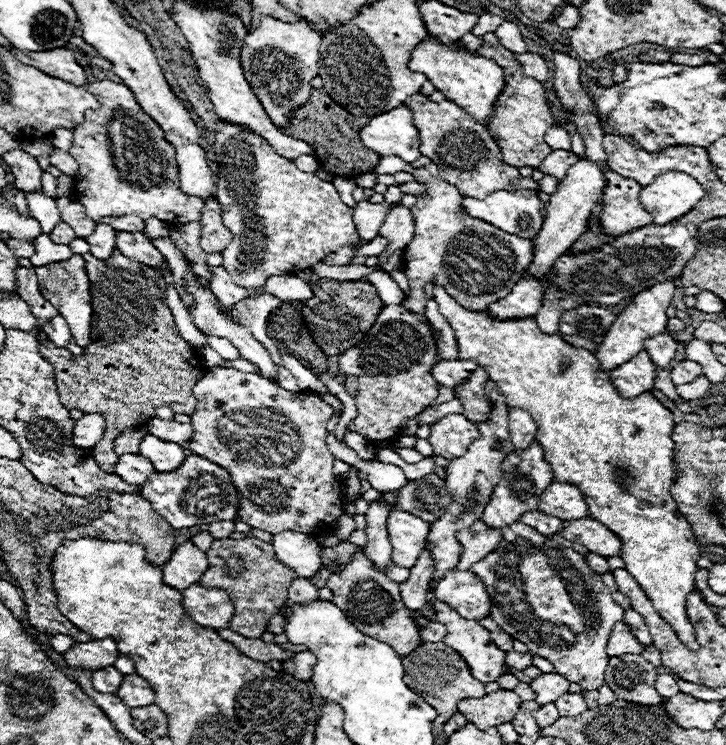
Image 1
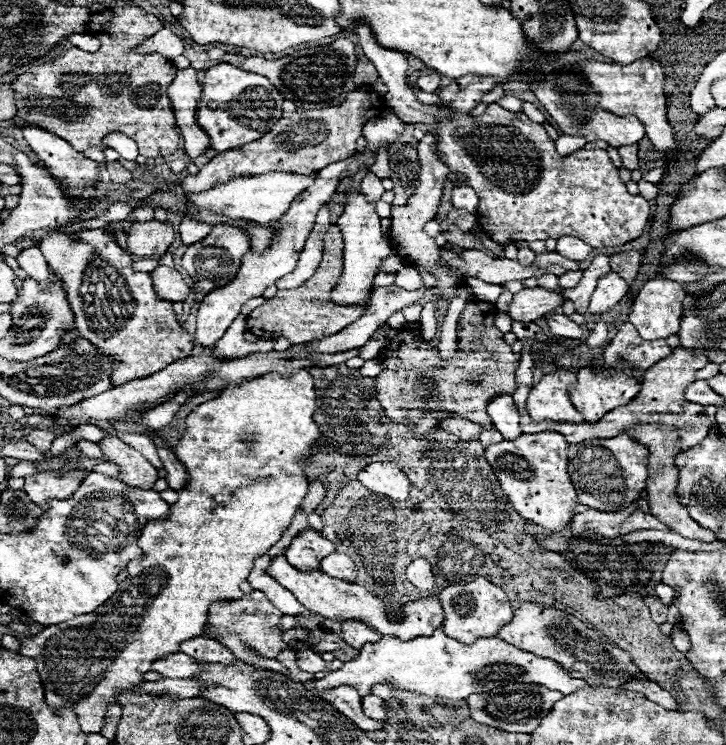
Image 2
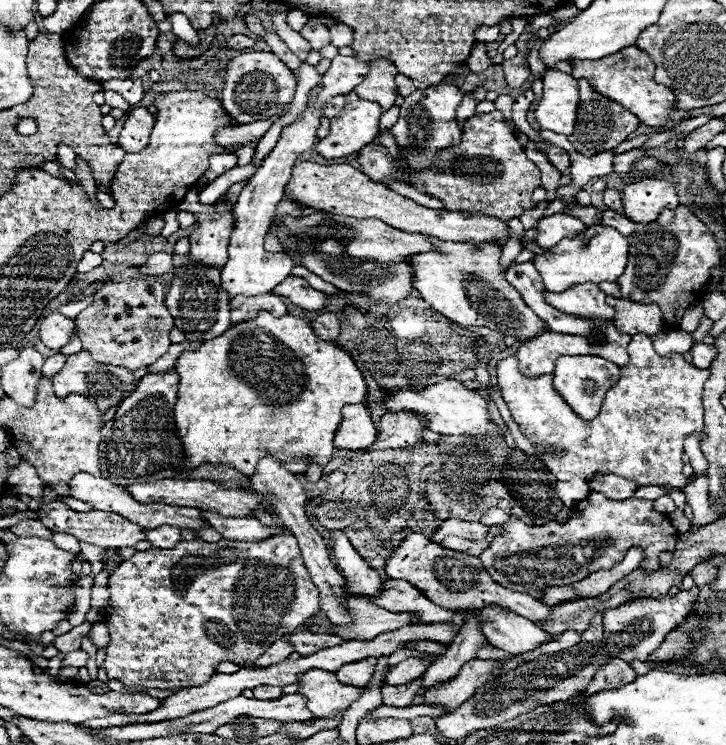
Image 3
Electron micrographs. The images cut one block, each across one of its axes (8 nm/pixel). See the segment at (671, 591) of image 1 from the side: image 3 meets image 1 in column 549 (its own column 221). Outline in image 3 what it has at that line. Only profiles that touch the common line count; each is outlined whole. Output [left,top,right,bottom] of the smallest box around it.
[174,312,368,476]

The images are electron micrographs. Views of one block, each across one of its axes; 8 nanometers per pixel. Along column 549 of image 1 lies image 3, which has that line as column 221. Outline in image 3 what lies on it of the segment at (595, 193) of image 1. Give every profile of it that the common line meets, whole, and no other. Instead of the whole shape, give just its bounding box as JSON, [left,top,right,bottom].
[178,190,234,268]

